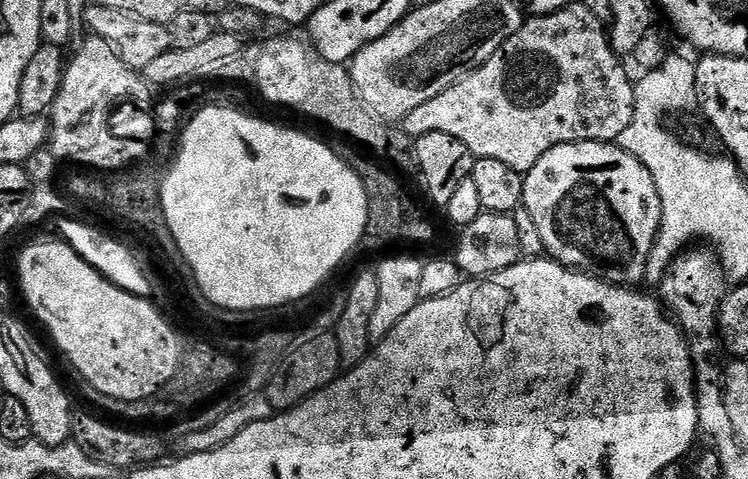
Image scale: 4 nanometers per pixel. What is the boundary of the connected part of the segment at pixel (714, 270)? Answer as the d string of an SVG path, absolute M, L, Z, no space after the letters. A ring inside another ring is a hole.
M687 251L678 256L668 274L663 299L687 335L716 334L720 306L728 293L728 276L715 253Z

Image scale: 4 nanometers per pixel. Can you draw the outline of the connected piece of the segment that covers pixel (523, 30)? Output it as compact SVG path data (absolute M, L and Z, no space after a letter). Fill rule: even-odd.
M572 2L567 8L549 16L534 16L525 19L524 25L504 43L502 50L498 50L498 54L494 54L494 58L490 58L478 70L474 70L468 76L460 79L454 86L450 86L450 90L442 90L442 94L438 94L438 98L430 98L430 102L418 106L418 110L412 110L403 120L402 128L409 138L425 136L426 134L450 134L454 138L466 142L466 146L470 146L470 150L477 158L498 158L498 162L506 162L506 166L510 166L515 172L526 174L542 158L542 154L554 150L554 146L573 144L583 140L619 141L623 131L630 127L634 120L636 108L636 85L633 78L628 77L628 72L619 59L623 60L616 49L612 47L605 21L599 20L591 9L582 2Z

